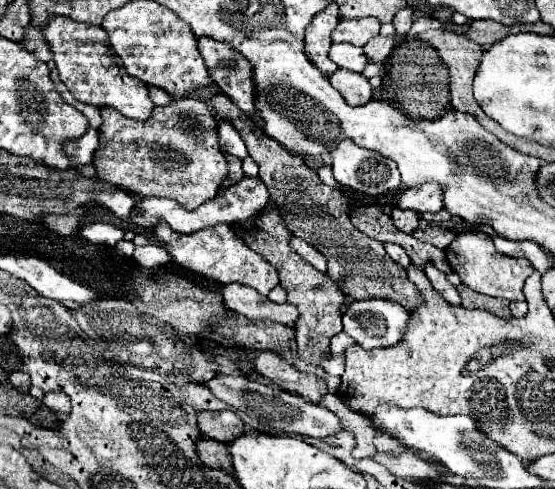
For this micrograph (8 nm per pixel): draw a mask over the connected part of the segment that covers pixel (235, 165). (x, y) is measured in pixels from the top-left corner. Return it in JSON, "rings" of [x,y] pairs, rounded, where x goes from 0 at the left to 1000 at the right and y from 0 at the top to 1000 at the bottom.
{"rings":[[[405,315],[405,319],[409,319],[409,335],[413,335],[413,364],[405,368],[402,384],[416,380],[416,376],[423,376],[427,368],[434,368],[434,364],[438,364],[438,348],[434,348],[434,327],[427,327],[423,319],[413,319],[413,315]]]}

